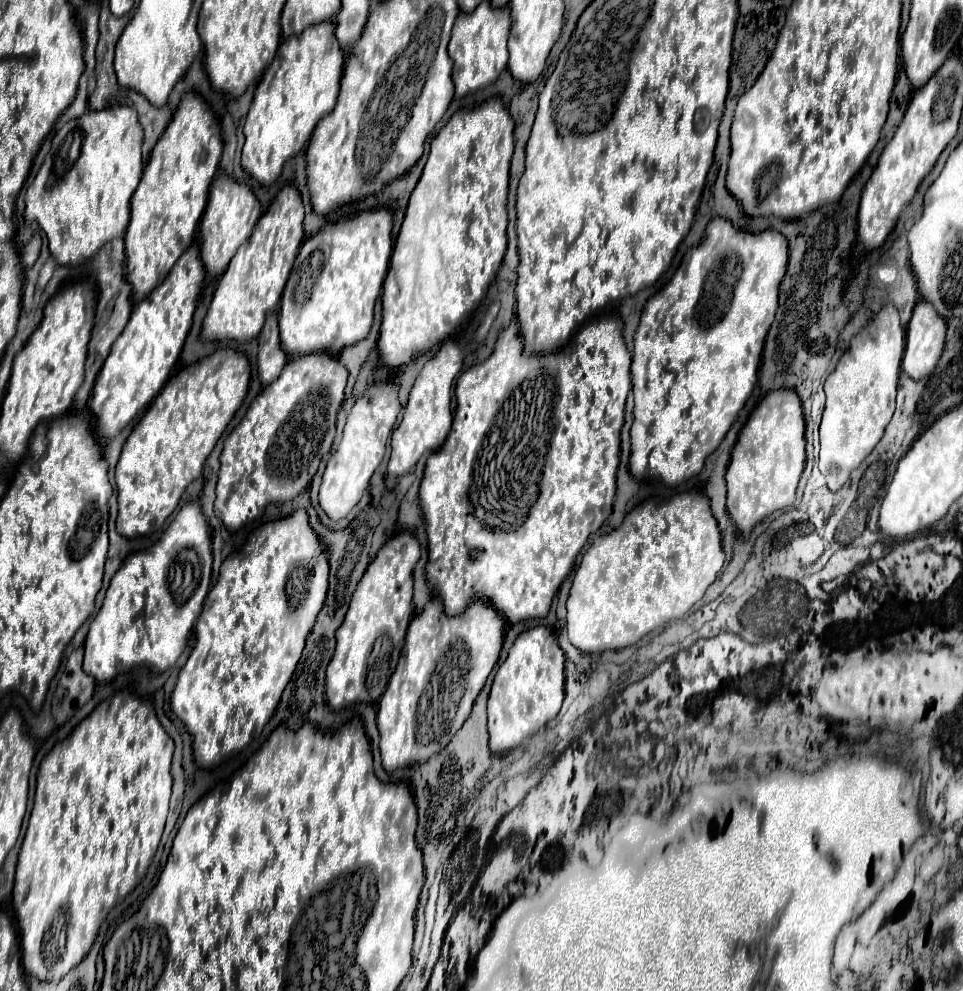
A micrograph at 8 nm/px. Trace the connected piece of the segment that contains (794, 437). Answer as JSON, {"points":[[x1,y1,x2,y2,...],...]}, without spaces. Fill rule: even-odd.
{"points":[[786,388,770,392,750,414,748,422,740,430,726,472,726,484,728,484,726,508,744,538,748,538,754,526,762,522,766,516,784,506,794,504,798,480,806,464,804,430,806,428,800,398,794,390]]}

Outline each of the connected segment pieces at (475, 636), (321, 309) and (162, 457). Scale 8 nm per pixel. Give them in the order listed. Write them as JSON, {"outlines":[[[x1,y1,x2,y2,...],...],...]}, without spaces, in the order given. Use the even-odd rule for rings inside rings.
{"outlines":[[[436,598,412,618,398,668,378,706,380,752,386,772,426,762,442,750,442,742,446,746,454,738,470,716,476,696,498,662,502,638,504,620,484,602,472,602,464,614,450,618,444,614,444,606],[434,670,436,694,430,692,430,688,434,688]],[[366,210,366,212,360,212,352,218,346,218,346,220,340,220,336,224,326,224,324,228,320,228,320,232,312,238,308,238,302,248,300,248,300,254,294,262,294,268,290,272,290,278,286,282,286,288,284,288,284,294,282,294,282,300,280,300,280,344,282,344,282,350,288,354,288,356,304,356,308,352,330,352,330,354,338,354,342,352,346,346,352,346,360,340,364,340,370,332,370,326,372,326,372,318,374,318,374,302,382,290,382,282,384,282,384,276,386,276,386,270,388,270,388,262,390,262,390,252,392,252,392,212,382,212,382,210]],[[230,348,202,358,168,380,128,436,116,466,118,534,136,538,162,528,188,484,200,478,206,458,246,396,248,380,246,356]]]}

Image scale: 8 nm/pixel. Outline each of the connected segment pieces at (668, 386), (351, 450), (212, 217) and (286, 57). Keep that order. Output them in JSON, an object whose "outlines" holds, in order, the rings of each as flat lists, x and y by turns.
{"outlines":[[[714,218,706,228,706,238,702,240,702,244,698,244,686,252,686,256,682,258,682,264,676,270,670,284,646,302,638,330,634,334,634,356,632,356,632,384,634,384,632,392,634,392,636,406,634,406,634,422,630,428,630,444,632,444,630,474,636,480,650,474,650,476,662,478,666,484,682,484,690,476,702,472,706,458,718,448,718,444,722,442,722,438,726,436,726,432,730,430,738,412,742,410,742,406,746,404,748,396,754,390,756,372,758,372,758,364,760,364,760,356,762,356,762,348,764,348,764,338,768,334,770,324,774,322,774,314,778,308,778,286,786,274,786,264,788,264,788,240,780,232,766,230,760,234,746,234,746,232,736,230,728,220]],[[394,382,368,386,364,396,358,398,356,404,352,406,344,426,342,442,330,456,320,486,320,506,324,508,330,520,338,522,346,518,350,510,360,502,364,490,368,488,370,476,374,474,374,470,380,466,384,458,386,442,398,420,398,412,400,412,400,402,398,402,398,392]],[[226,174,218,176,212,182,210,200,206,204,206,210,200,222,202,262,206,264,206,280,218,280,222,272,226,272,232,256,250,238,260,216,262,216,262,206,248,186,236,184,236,180]],[[332,22,306,28,302,36,292,36,280,44,274,62,264,72,254,92,244,124,246,144,242,150,242,168,248,176,258,180,262,186,276,182,286,160,306,146,318,120,334,108,340,90,342,66,344,54,334,36]]]}

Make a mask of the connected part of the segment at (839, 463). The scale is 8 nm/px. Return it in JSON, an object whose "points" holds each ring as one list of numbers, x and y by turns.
{"points":[[888,304,884,306,874,320,866,326,864,336,854,336,850,348,844,352,842,360,834,368,834,372,826,380,826,408,820,424,820,472,826,476,828,488,832,492,840,490,854,468,872,452,872,448,878,444,882,438,892,414,894,414,894,402,896,402,896,386,898,386,898,376,900,376,900,364,902,364,902,354,904,354,904,338,906,332,900,326,898,310]]}

